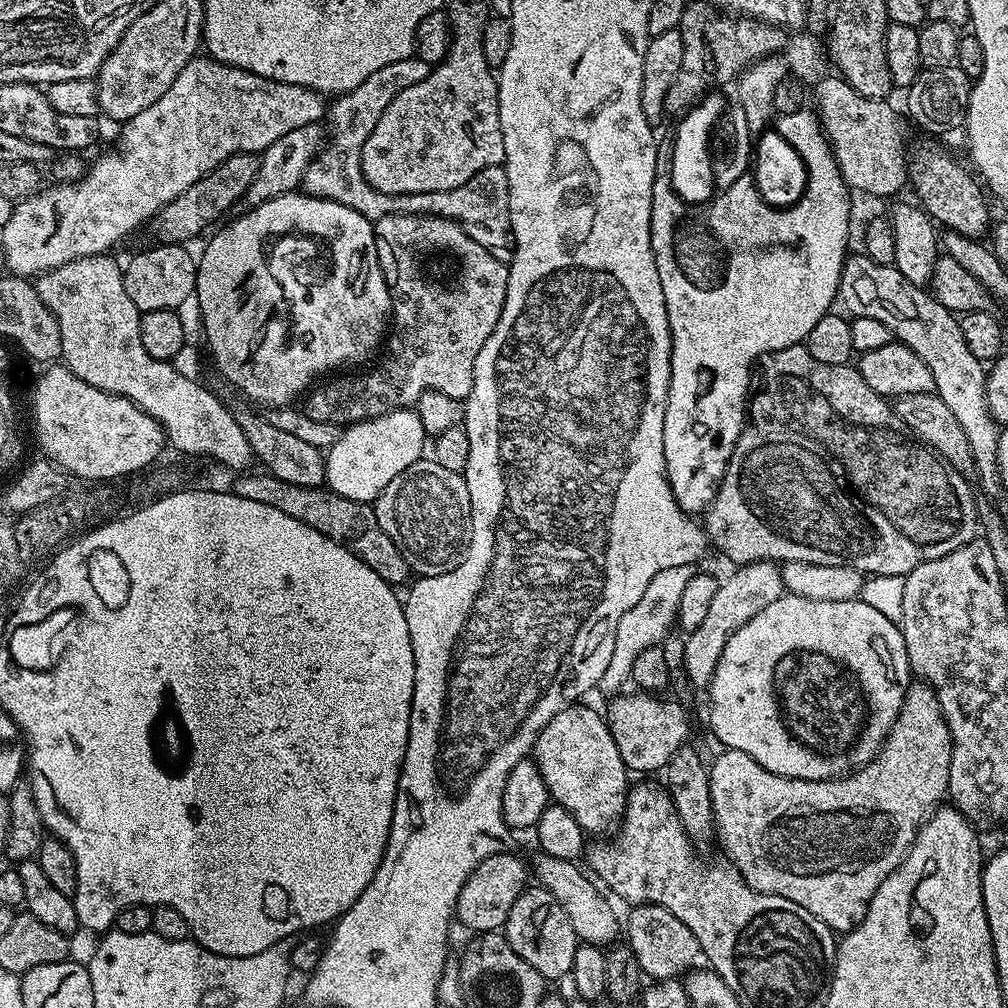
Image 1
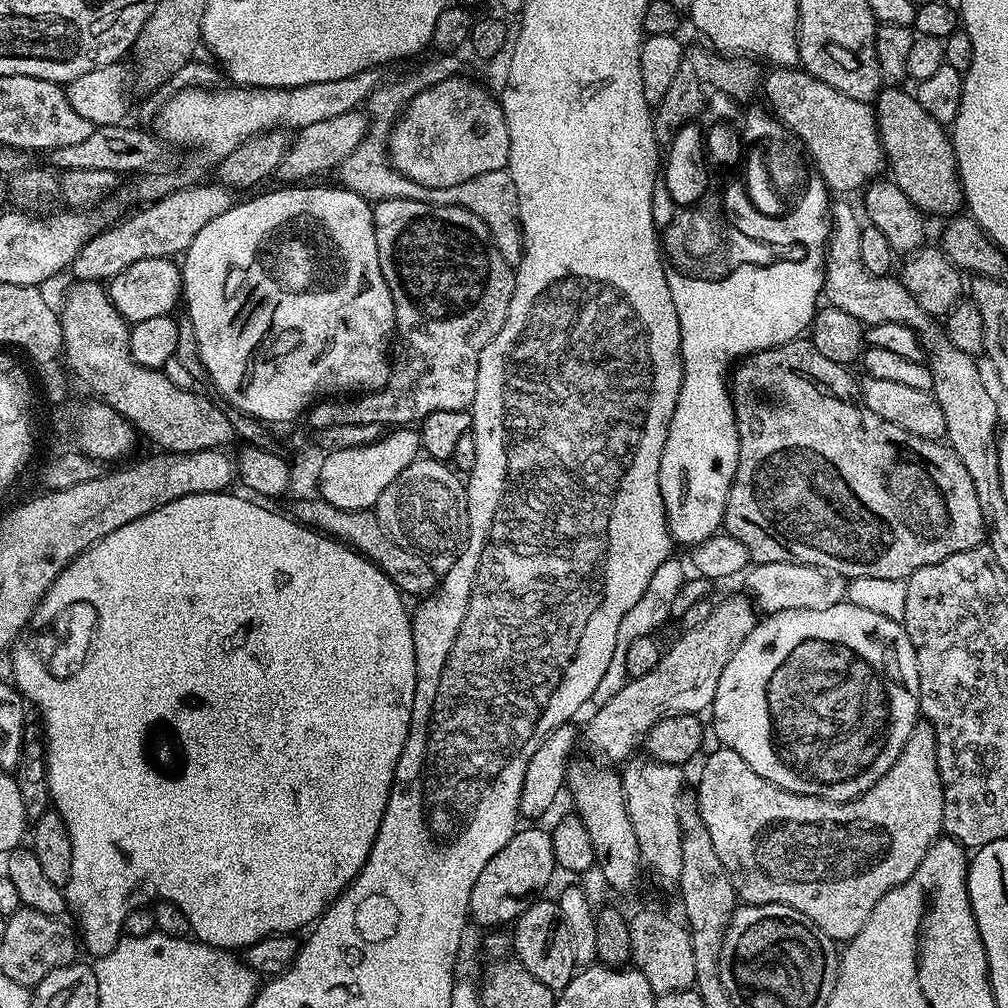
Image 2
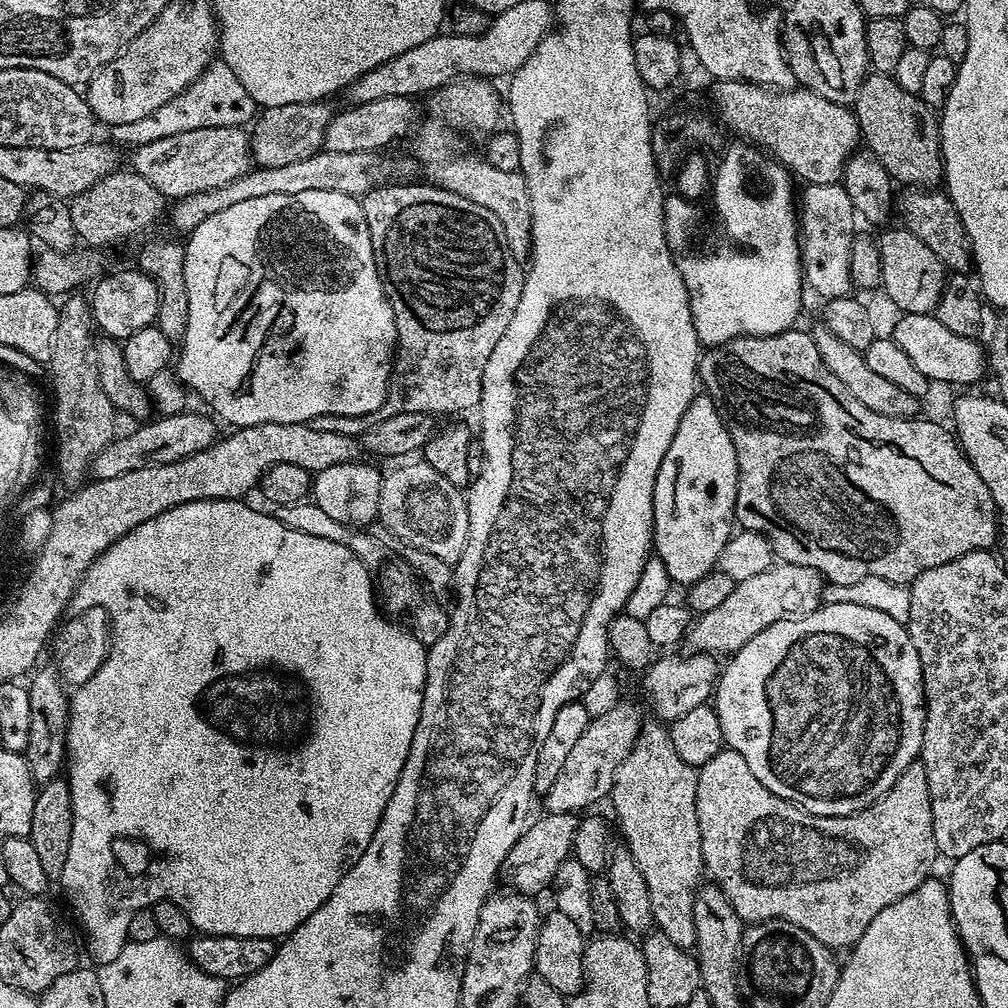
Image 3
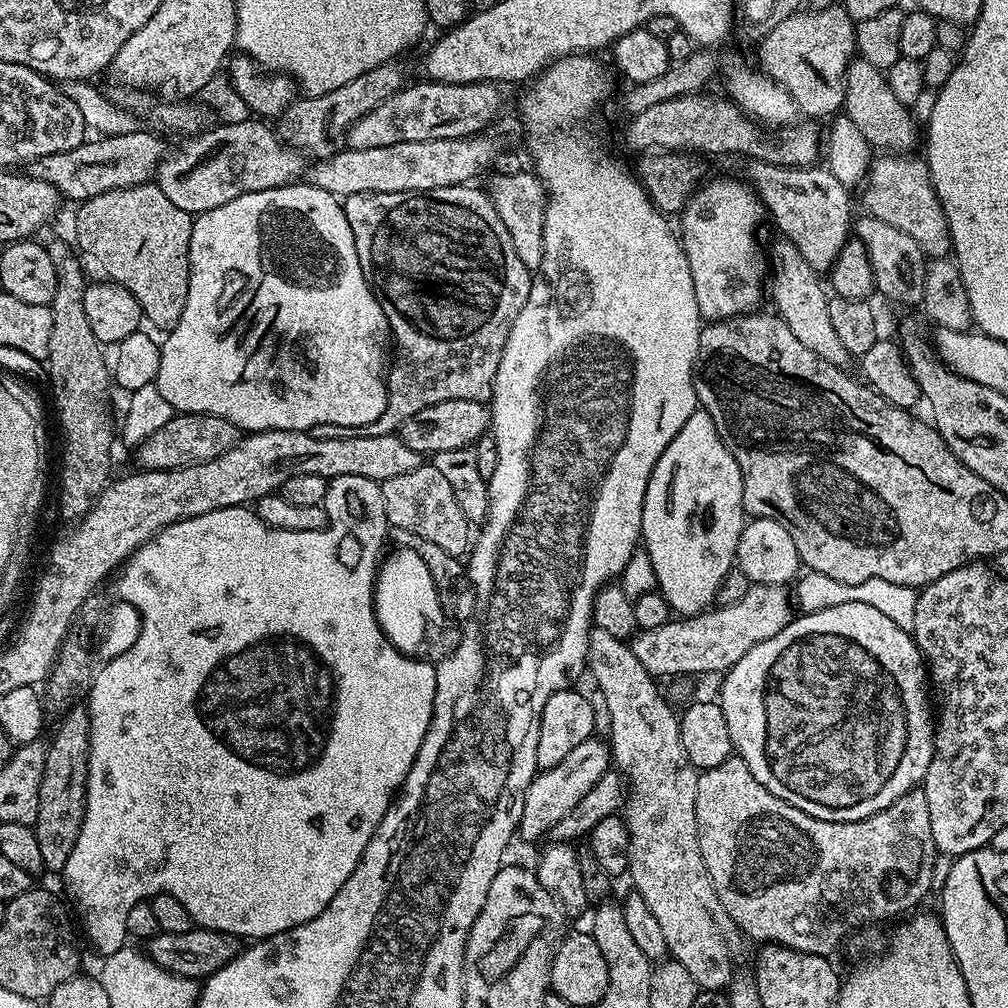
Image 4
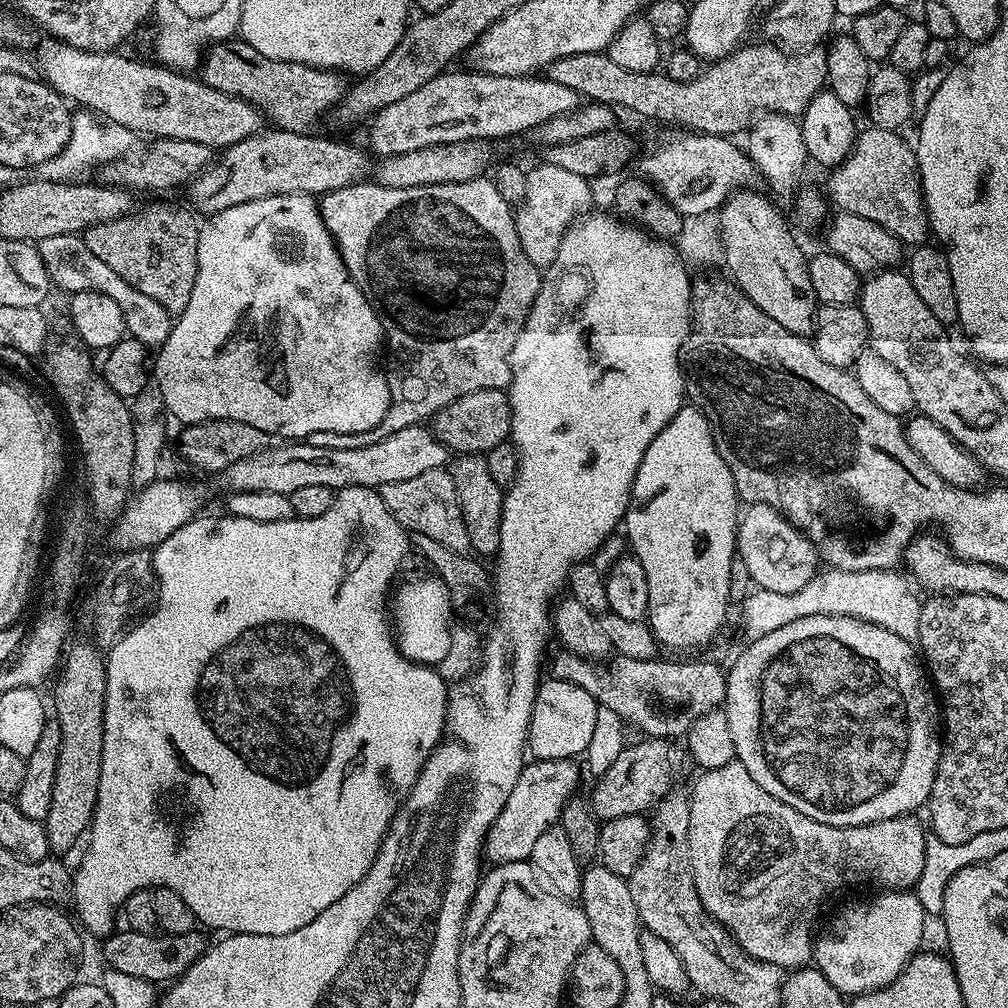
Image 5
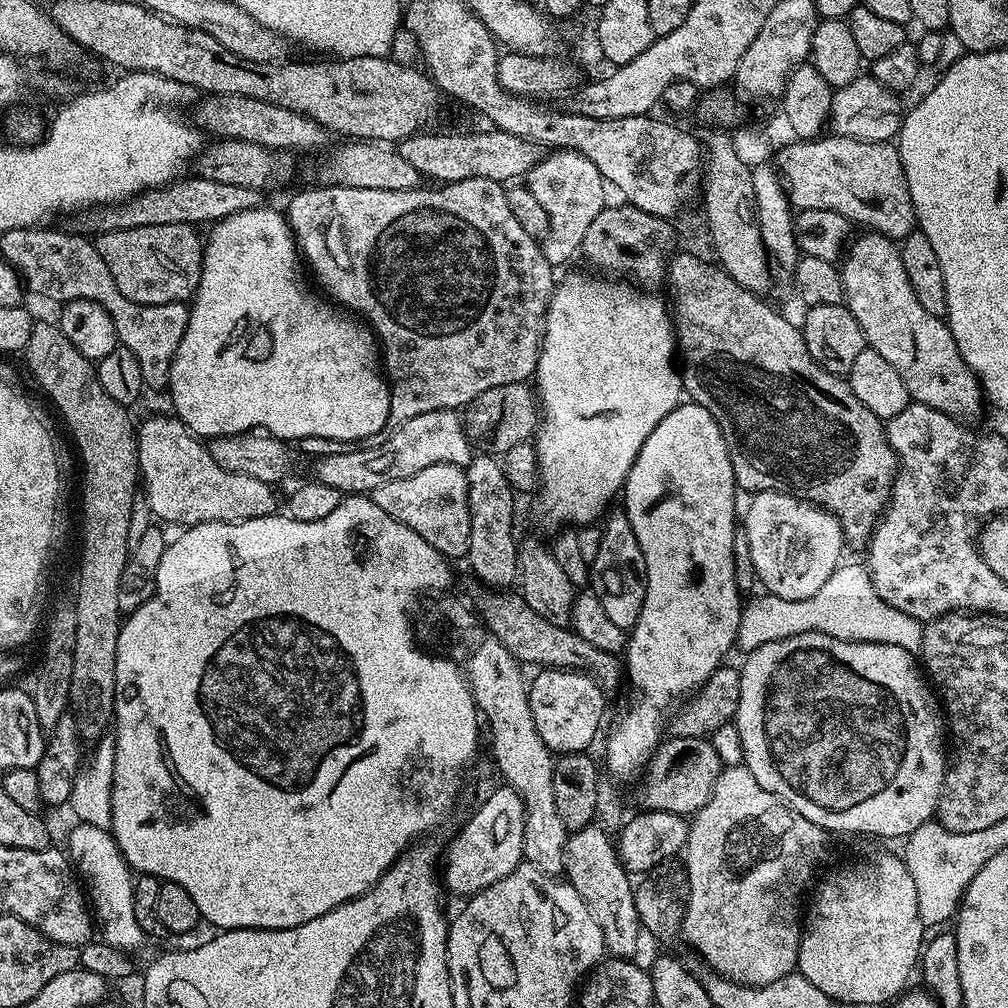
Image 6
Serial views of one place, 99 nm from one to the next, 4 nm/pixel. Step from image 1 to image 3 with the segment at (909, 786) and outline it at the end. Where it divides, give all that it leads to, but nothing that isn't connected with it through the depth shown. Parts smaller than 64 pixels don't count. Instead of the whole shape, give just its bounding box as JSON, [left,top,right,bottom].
[696,746,938,950]

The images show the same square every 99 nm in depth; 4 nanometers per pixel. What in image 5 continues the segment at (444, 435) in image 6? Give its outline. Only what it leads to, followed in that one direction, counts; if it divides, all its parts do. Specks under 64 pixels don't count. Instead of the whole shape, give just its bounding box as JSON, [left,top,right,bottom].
[222,424,450,496]

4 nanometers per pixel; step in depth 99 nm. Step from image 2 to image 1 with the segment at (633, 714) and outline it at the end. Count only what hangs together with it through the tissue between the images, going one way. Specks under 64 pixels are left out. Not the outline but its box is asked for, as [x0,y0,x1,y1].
[684,560,785,690]

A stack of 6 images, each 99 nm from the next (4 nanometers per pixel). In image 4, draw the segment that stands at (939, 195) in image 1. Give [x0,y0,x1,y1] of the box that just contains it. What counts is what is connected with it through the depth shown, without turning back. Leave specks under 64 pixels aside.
[843,58,918,154]

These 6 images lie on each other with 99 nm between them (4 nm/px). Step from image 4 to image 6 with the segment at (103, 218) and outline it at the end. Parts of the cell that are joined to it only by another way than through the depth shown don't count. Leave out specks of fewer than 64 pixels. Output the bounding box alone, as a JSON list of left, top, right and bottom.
[94,224,204,304]

